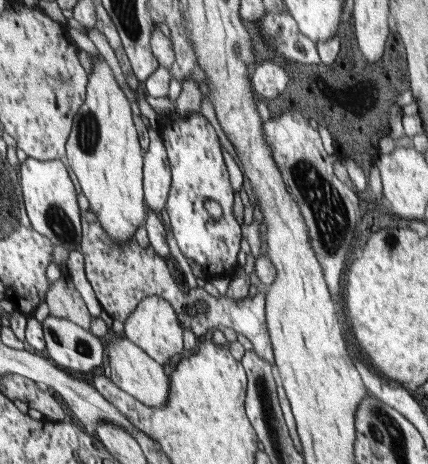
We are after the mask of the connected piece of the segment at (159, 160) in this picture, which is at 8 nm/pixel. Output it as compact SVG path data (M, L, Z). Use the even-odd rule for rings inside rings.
M147 128L149 144L143 164L143 192L147 208L159 214L165 208L171 190L171 166L167 164L167 150L157 130Z

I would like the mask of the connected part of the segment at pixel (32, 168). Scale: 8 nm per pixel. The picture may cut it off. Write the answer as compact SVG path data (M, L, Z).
M25 158L19 166L19 184L23 186L23 204L27 218L35 232L47 236L55 246L67 252L79 250L79 208L75 204L75 188L67 176L67 170L59 160L35 160Z

